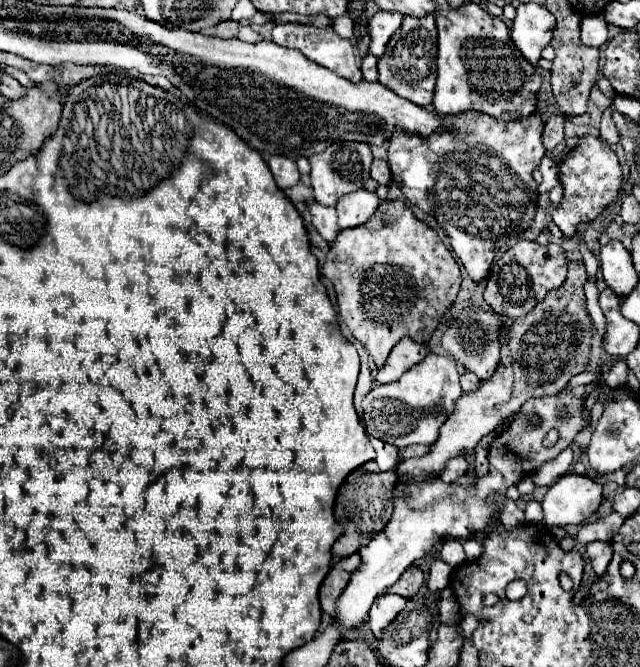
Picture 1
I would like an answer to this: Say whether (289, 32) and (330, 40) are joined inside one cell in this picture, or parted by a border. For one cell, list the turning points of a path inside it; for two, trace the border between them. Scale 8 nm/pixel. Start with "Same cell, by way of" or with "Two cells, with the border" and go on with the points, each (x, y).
Same cell, by way of (310, 30)

